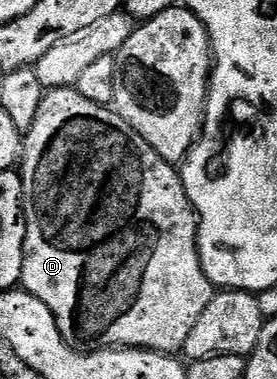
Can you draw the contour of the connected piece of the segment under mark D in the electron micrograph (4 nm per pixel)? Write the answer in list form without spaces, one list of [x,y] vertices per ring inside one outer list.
[[[70,86],[57,87],[44,94],[31,126],[25,131],[21,174],[27,213],[21,287],[33,297],[37,297],[37,301],[41,301],[45,309],[49,309],[49,313],[53,313],[53,321],[57,321],[57,329],[63,340],[73,348],[87,351],[146,349],[164,353],[182,352],[193,325],[197,325],[201,313],[205,313],[205,305],[209,305],[217,291],[211,286],[209,277],[205,277],[199,264],[199,216],[185,193],[180,172],[166,159],[161,158],[146,141],[128,130],[117,118],[114,110],[108,109],[102,103],[89,101],[89,97],[81,97],[81,93],[76,91],[74,86]]]

